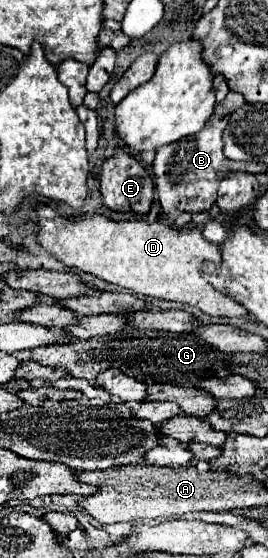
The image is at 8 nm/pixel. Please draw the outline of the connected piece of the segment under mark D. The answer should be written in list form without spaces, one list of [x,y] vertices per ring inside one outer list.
[[[104,215],[84,219],[38,219],[38,243],[66,267],[80,273],[92,273],[108,283],[130,289],[136,295],[180,301],[202,309],[208,315],[242,317],[246,309],[210,285],[220,267],[218,245],[206,241],[200,229],[172,227],[162,219],[112,221]]]

